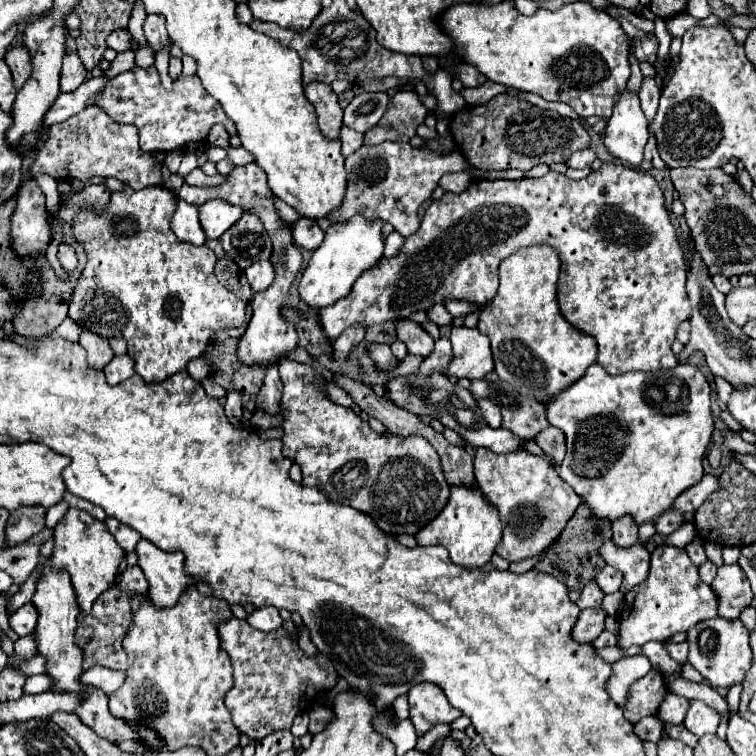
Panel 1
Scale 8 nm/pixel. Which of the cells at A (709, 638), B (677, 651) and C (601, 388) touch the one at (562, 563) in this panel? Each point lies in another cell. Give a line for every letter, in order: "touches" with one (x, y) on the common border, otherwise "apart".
A: apart
B: apart
C: touches (596, 518)

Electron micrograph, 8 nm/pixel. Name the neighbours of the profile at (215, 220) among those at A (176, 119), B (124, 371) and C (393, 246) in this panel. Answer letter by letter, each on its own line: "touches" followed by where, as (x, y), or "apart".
A: apart
B: apart
C: apart

